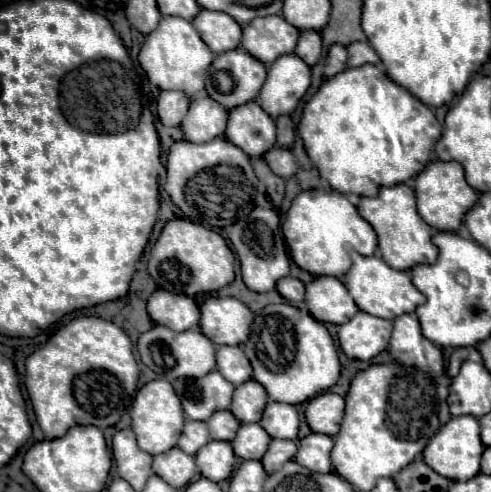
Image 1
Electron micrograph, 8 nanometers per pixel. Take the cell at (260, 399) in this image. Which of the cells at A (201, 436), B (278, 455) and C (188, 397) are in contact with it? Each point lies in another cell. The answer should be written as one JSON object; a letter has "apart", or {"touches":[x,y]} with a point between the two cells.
{"A":"apart","B":"apart","C":{"touches":[232,398]}}

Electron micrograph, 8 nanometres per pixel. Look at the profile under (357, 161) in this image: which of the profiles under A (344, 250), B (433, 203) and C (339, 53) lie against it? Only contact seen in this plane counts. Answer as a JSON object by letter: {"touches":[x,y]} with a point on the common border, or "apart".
{"A":{"touches":[337,191]},"B":{"touches":[423,169]},"C":{"touches":[336,74]}}

